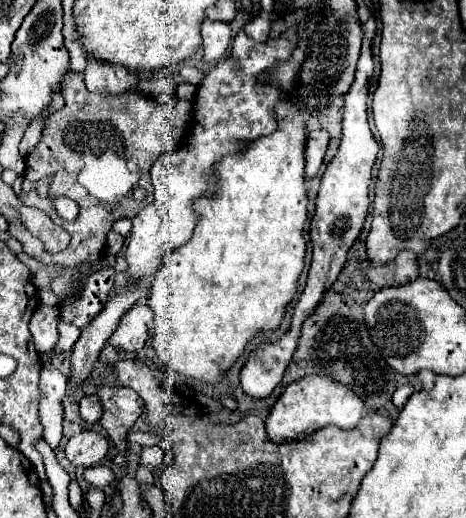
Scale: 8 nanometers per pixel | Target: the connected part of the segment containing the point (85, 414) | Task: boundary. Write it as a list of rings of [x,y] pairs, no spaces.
[[[86,395],[80,399],[80,417],[86,423],[98,423],[102,417],[102,403],[96,395]]]

